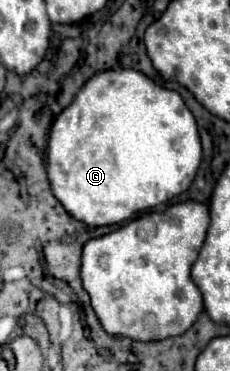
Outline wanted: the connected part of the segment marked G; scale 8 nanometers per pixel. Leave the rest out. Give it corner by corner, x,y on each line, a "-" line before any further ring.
120,68
106,70
106,72
98,72
94,74
74,96
72,104
68,108
64,108
64,112
60,112
60,116
54,120
52,130
50,130
50,140
48,140
48,180
52,186
54,196
60,200
60,204
78,220
82,220
84,224
88,224
90,228
94,226
104,226
104,224
118,224
128,220
132,214
136,214
138,210
146,210
146,208
154,208
174,196
178,196
180,192
188,190
188,186
192,184
196,170
200,166
200,158
202,158
202,148
200,148
200,136
198,136
198,128
196,128
196,120
192,116
192,112
186,108
182,96
174,90
162,88
158,84
154,84
146,74
138,72
135,69

